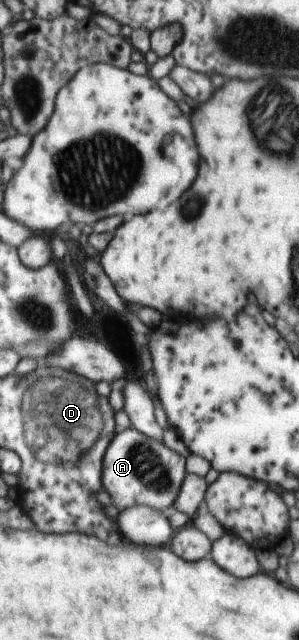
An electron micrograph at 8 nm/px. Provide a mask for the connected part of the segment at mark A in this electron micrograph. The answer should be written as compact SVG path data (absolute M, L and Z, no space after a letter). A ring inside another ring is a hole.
M129 426L110 438L102 456L101 481L111 503L118 511L132 506L148 506L163 513L163 510L178 496L179 484L185 476L185 460L163 445L161 440L152 439Z

